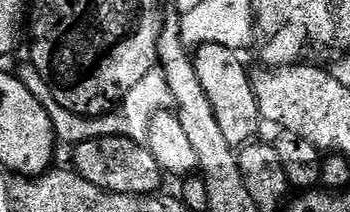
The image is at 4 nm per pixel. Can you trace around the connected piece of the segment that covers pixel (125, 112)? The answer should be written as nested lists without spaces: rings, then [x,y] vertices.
[[[20,64],[17,76],[19,81],[25,84],[35,98],[47,109],[56,138],[60,142],[68,141],[68,146],[71,147],[91,138],[107,136],[128,137],[129,140],[136,142],[146,142],[149,135],[149,123],[153,119],[153,115],[157,115],[162,109],[171,109],[173,105],[171,85],[162,69],[158,67],[151,69],[149,75],[145,75],[145,79],[141,79],[141,83],[137,83],[137,87],[133,87],[133,91],[129,91],[129,95],[125,95],[116,108],[112,109],[110,113],[103,114],[102,117],[82,117],[73,111],[65,111],[65,107],[61,107],[61,103],[57,103],[57,99],[53,99],[50,87],[45,84],[37,67],[33,64]]]

